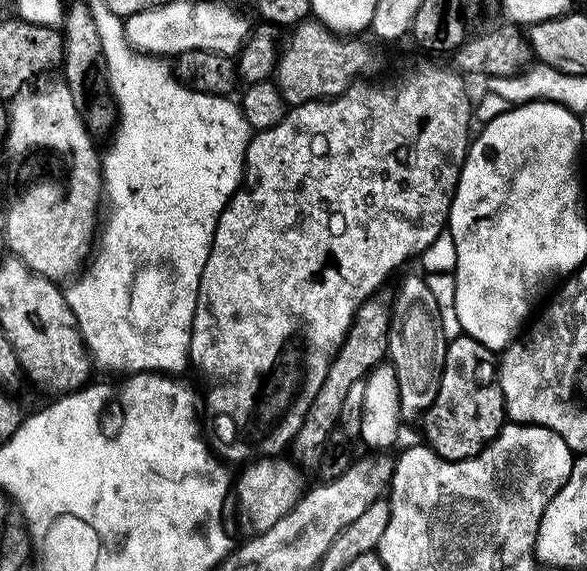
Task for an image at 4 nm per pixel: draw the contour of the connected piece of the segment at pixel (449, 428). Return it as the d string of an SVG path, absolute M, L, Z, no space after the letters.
M461 335L448 342L446 362L442 370L442 382L438 394L422 417L424 432L428 435L427 447L433 448L444 460L468 460L476 456L500 432L506 423L504 395L498 379L498 356L482 342Z

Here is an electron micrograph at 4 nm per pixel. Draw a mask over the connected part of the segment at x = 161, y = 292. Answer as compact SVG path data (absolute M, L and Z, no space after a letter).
M141 267L129 272L85 271L81 275L81 280L74 281L69 288L66 288L66 295L75 309L76 325L80 327L80 336L88 347L91 359L99 367L101 364L112 372L180 374L180 371L184 367L187 369L190 364L188 347L192 337L192 319L196 313L196 293L192 290L176 292L171 275L164 276L160 268Z

